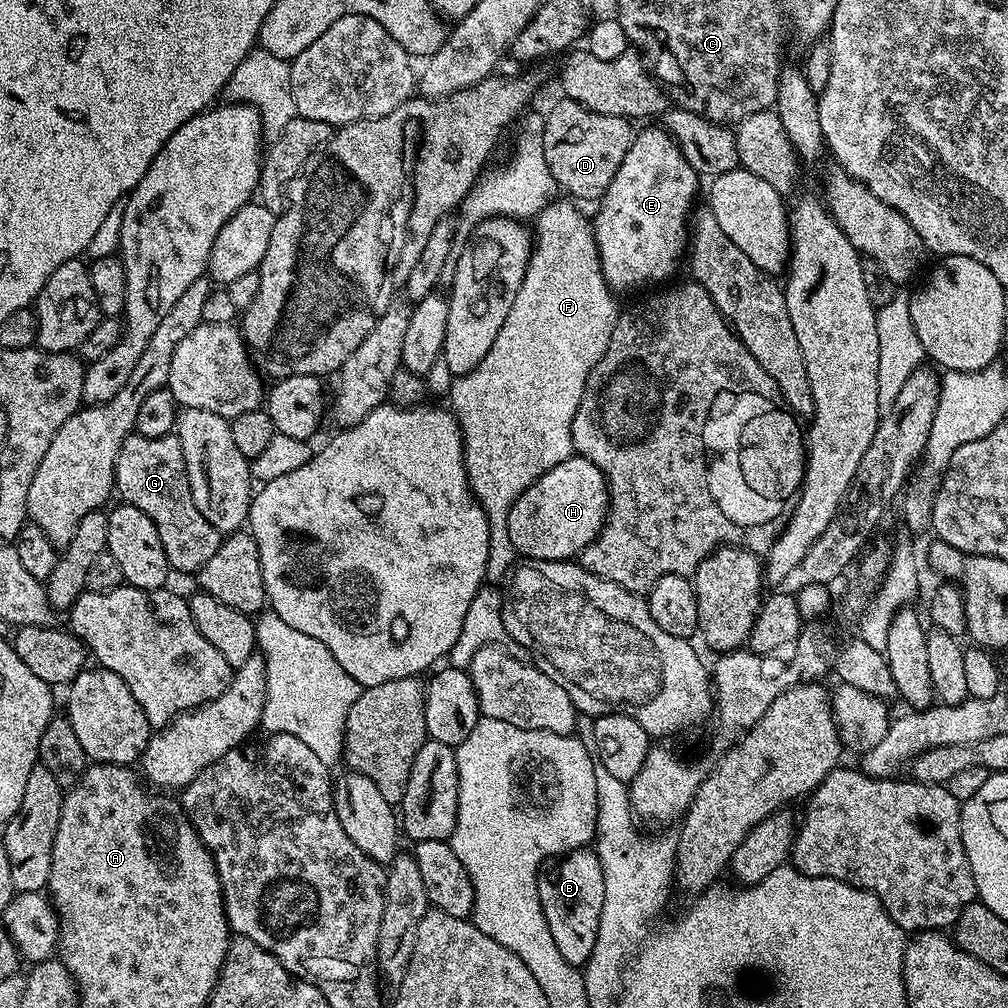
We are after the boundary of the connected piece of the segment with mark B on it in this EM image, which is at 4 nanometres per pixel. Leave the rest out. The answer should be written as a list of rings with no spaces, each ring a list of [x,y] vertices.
[[[591,847],[580,848],[567,856],[549,863],[538,876],[538,898],[546,914],[550,934],[561,942],[598,938],[599,922],[602,918],[602,902],[606,894],[604,871],[600,860]]]

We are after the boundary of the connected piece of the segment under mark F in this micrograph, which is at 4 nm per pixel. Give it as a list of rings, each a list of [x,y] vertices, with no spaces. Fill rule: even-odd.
[[[563,199],[547,204],[534,217],[536,228],[532,256],[528,259],[518,298],[514,298],[514,306],[510,306],[510,314],[506,314],[506,322],[502,322],[502,330],[498,330],[498,338],[494,338],[490,354],[486,354],[474,370],[451,381],[450,411],[459,422],[464,439],[468,484],[488,519],[490,542],[486,580],[489,585],[499,585],[499,580],[503,581],[513,571],[518,560],[516,547],[514,542],[510,542],[508,533],[508,515],[514,502],[539,476],[546,474],[546,470],[558,466],[558,462],[566,462],[573,455],[574,414],[578,410],[578,402],[582,402],[590,370],[594,370],[602,354],[606,354],[606,346],[610,346],[610,334],[614,334],[618,315],[617,297],[602,274],[600,251],[589,217],[584,217],[575,203]]]

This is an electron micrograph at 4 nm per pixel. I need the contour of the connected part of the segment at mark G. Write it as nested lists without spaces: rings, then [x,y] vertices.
[[[130,435],[122,442],[122,450],[118,450],[118,458],[116,459],[116,487],[115,491],[120,492],[119,499],[123,503],[130,506],[138,506],[138,510],[142,510],[142,514],[146,514],[146,518],[150,518],[154,522],[154,526],[158,530],[158,538],[162,538],[162,550],[166,550],[166,558],[168,559],[168,567],[173,573],[176,572],[192,572],[199,573],[202,566],[206,566],[206,562],[210,562],[210,558],[214,558],[214,554],[220,549],[222,543],[222,534],[214,526],[210,526],[210,522],[206,522],[206,518],[202,518],[202,510],[198,510],[198,506],[194,506],[194,494],[190,490],[190,482],[186,474],[186,462],[182,458],[182,442],[178,442],[176,435],[163,436],[162,438],[146,438],[145,436]]]

